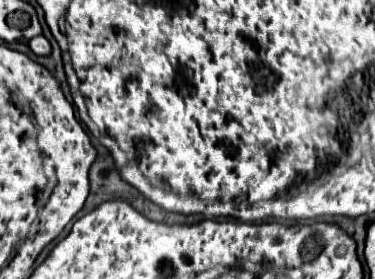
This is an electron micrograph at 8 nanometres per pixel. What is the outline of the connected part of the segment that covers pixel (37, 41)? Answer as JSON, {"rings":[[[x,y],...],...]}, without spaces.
{"rings":[[[35,36],[29,40],[29,48],[37,54],[37,56],[47,56],[51,52],[51,46],[47,42],[45,36]]]}

